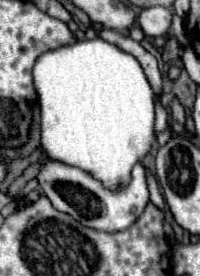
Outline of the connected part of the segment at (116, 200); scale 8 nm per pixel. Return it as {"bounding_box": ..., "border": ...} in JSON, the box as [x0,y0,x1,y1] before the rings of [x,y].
{"bounding_box":[37,160,149,232],"border":[[[47,160],[41,164],[37,182],[39,182],[41,190],[45,192],[45,196],[51,200],[51,204],[59,212],[65,212],[79,224],[101,230],[101,232],[121,232],[121,230],[129,228],[141,216],[141,212],[145,210],[145,204],[149,204],[145,170],[141,164],[137,164],[133,168],[129,186],[125,186],[119,192],[111,192],[111,190],[103,188],[101,182],[95,180],[93,176],[89,176],[87,172],[61,164],[61,162],[55,162],[55,160]]]}

